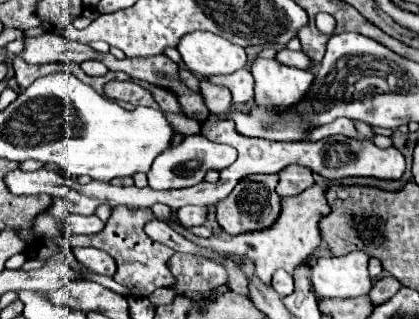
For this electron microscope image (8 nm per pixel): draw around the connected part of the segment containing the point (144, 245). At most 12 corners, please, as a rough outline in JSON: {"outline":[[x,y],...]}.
{"outline":[[114,208],[102,232],[76,236],[118,264],[114,280],[150,296],[176,280],[172,248],[144,232],[150,208]]}

